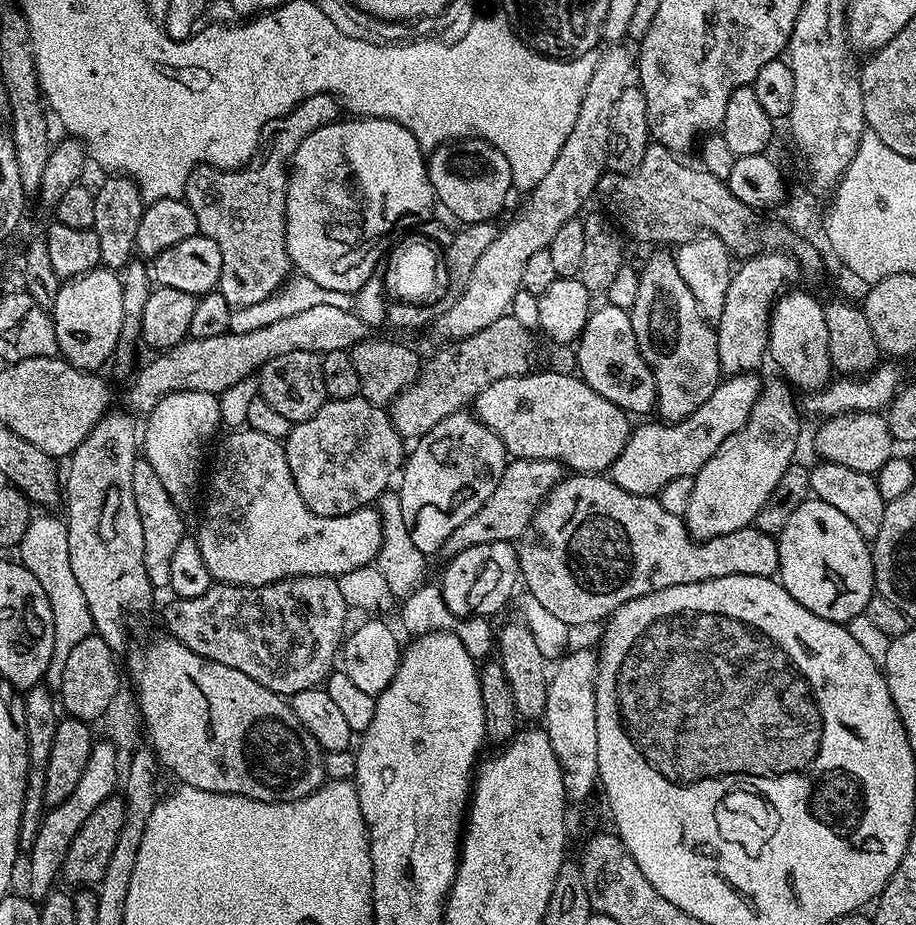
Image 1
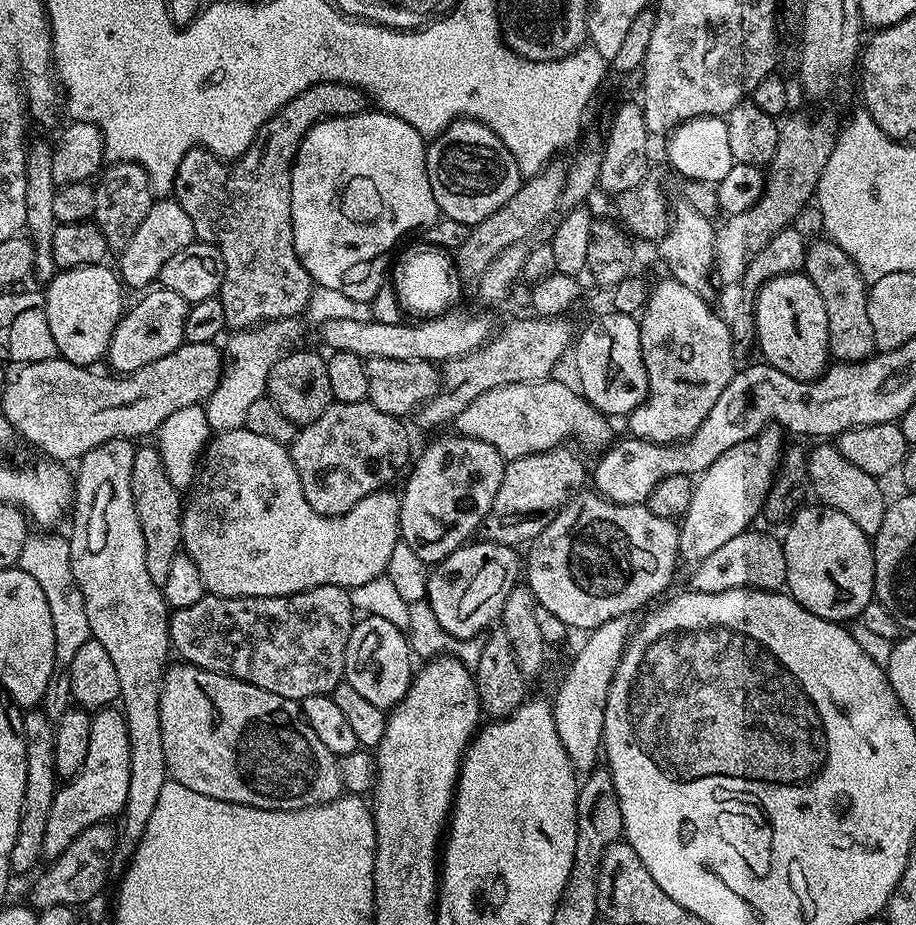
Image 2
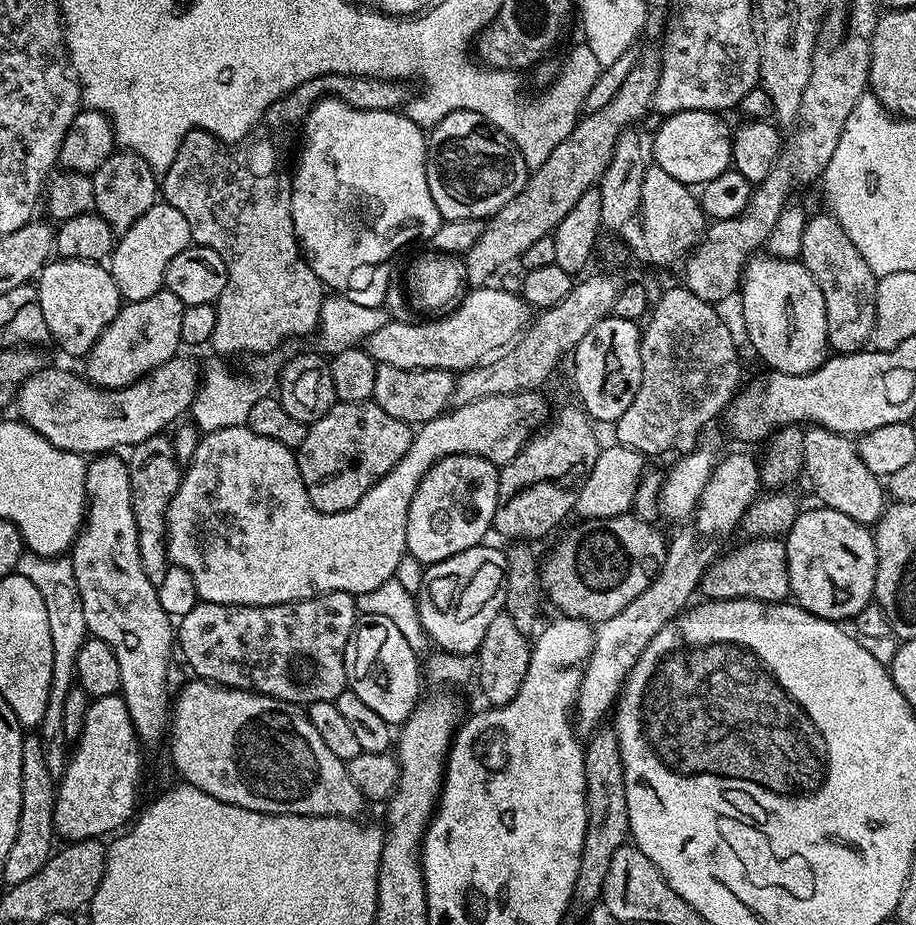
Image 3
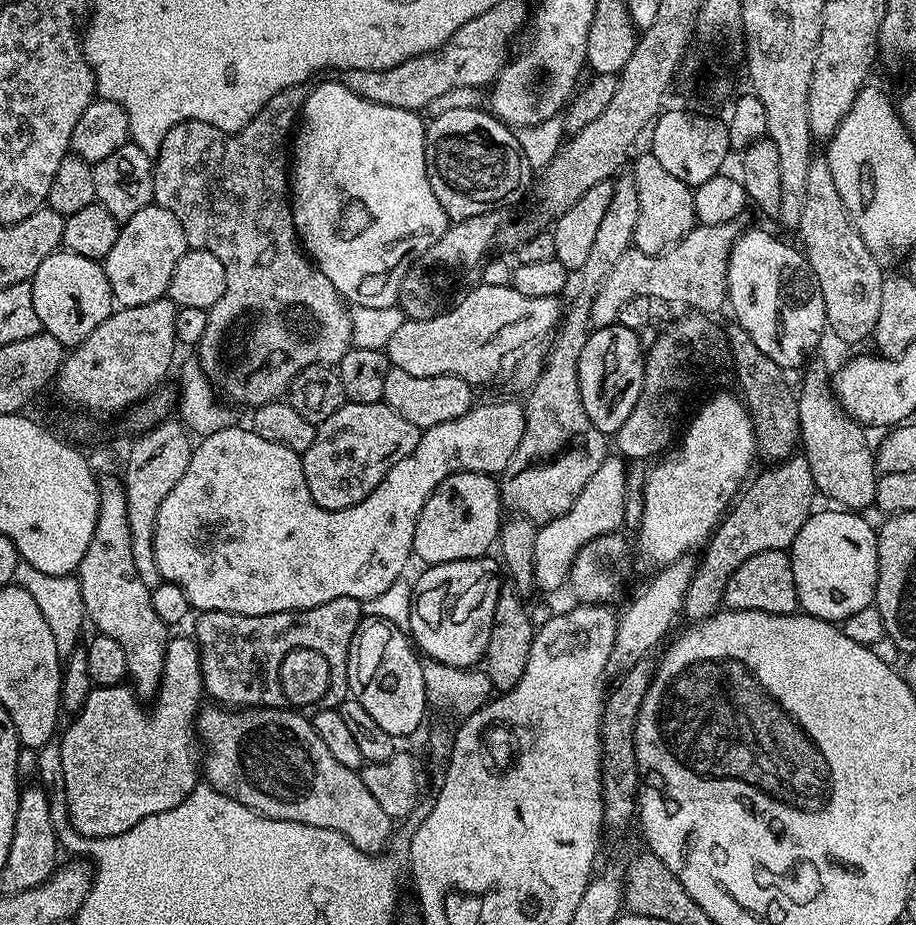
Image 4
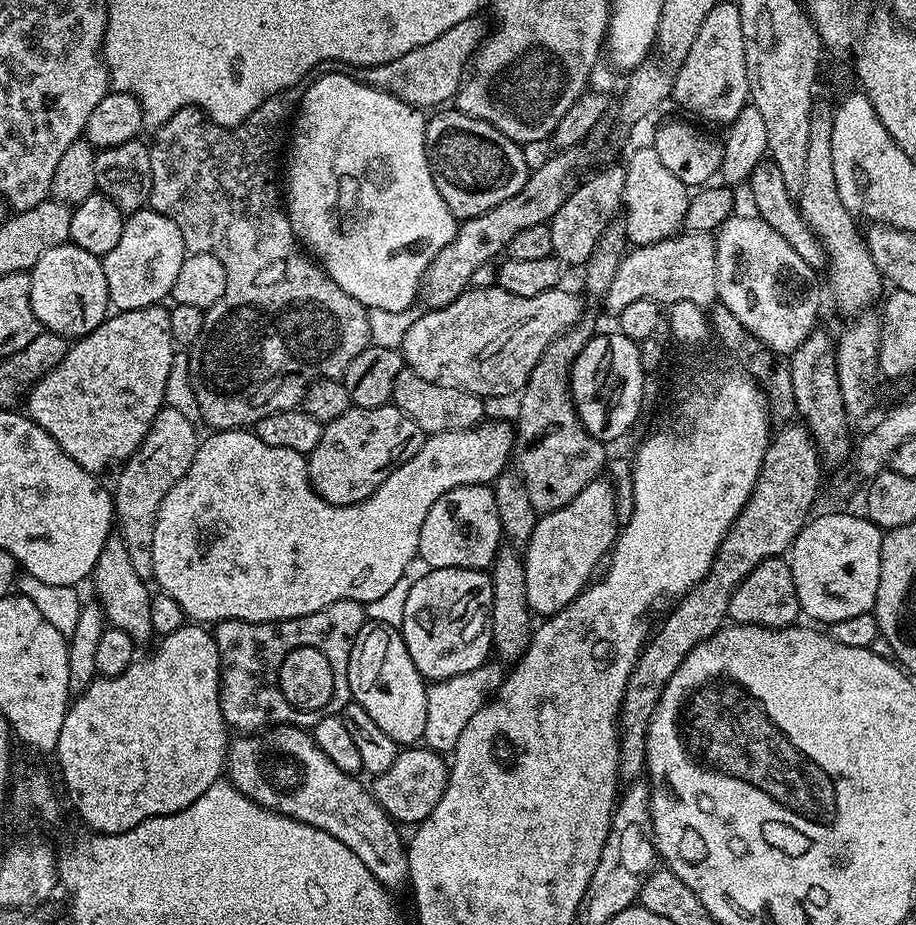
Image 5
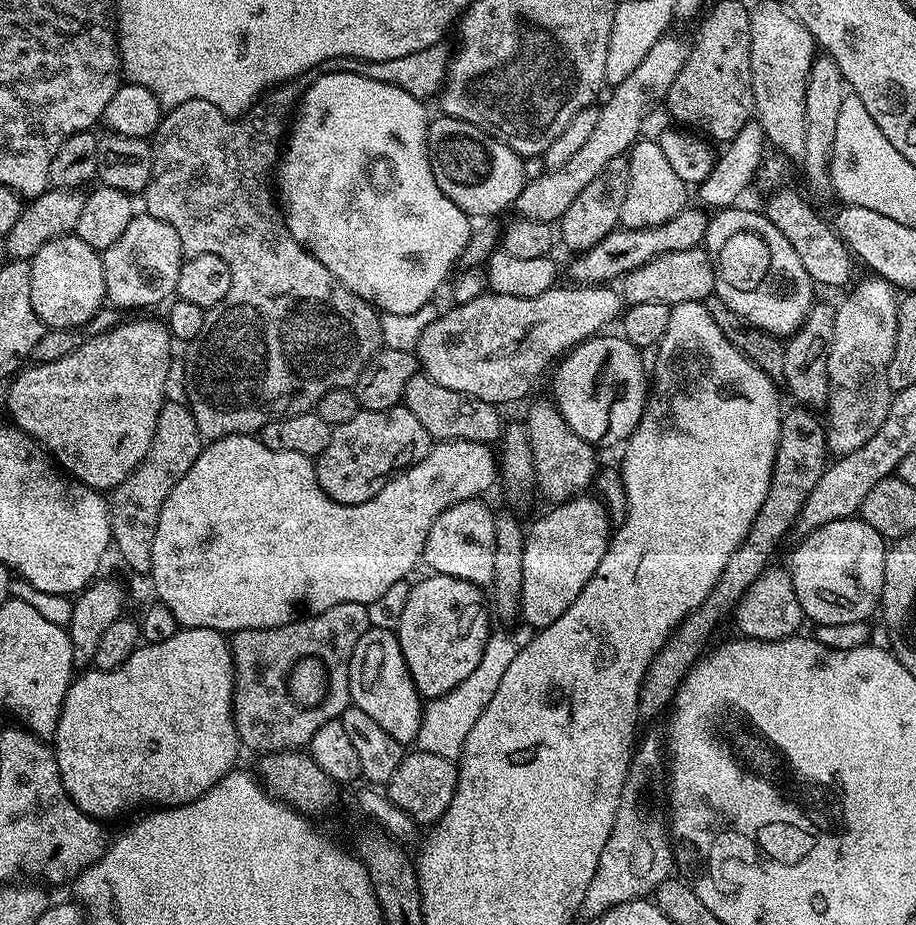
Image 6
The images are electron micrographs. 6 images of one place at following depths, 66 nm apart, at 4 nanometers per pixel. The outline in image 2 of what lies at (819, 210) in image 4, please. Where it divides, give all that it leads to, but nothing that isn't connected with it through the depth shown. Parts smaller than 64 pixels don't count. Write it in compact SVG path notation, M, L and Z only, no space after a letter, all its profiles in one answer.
M821 238L807 245L803 271L812 279L814 286L818 286L822 302L826 302L829 357L841 364L867 360L877 351L874 330L870 326L870 314L866 310L869 285L854 261L833 240Z

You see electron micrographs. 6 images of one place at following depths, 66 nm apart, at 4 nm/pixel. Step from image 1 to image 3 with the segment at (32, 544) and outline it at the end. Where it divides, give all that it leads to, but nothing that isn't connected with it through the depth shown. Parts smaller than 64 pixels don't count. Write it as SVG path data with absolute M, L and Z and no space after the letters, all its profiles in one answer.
M26 550L18 558L16 572L30 578L30 582L38 586L42 602L46 602L46 615L50 622L50 643L54 645L54 674L50 686L50 702L47 703L46 714L39 726L38 735L44 746L46 770L50 770L50 774L58 782L68 768L70 755L62 730L62 706L66 706L66 694L70 694L74 687L78 650L82 650L84 641L89 639L90 633L86 626L86 614L82 614L82 598L78 594L78 582L74 578L74 566L67 555L39 556Z

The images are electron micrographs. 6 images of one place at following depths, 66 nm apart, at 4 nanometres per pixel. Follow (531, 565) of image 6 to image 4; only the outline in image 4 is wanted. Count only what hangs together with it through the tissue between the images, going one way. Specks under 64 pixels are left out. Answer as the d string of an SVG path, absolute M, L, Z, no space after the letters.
M612 454L604 459L602 466L594 470L590 482L582 486L582 494L574 498L574 506L558 518L541 524L536 529L534 542L535 587L544 592L556 592L568 583L568 572L582 546L599 536L615 533L624 523L624 499L628 489L628 469L619 455Z

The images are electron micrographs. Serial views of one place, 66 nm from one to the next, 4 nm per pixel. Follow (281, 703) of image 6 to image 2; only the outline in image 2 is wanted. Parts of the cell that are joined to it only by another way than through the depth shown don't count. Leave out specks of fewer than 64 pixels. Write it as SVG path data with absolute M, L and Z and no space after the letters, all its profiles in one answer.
M333 584L326 586L314 586L305 592L290 594L289 596L213 596L206 594L194 606L177 608L168 617L168 638L171 647L174 649L181 661L193 664L199 668L205 668L207 672L221 672L227 676L238 678L242 682L250 682L262 690L270 690L270 694L278 694L282 698L290 698L297 702L303 702L311 696L326 696L339 686L344 680L344 663L346 662L346 642L352 633L354 623L354 609L349 596L349 589L339 588Z

